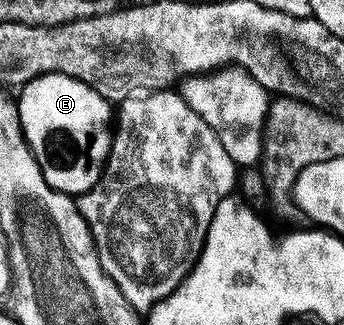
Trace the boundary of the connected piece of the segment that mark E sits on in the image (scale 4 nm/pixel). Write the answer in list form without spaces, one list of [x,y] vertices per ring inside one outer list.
[[[59,74],[39,76],[38,79],[23,85],[19,92],[20,128],[24,132],[25,142],[32,148],[34,158],[42,170],[43,183],[56,192],[67,192],[73,198],[79,197],[81,192],[89,192],[101,180],[101,173],[112,150],[113,133],[110,131],[110,121],[114,112],[113,109],[108,109],[111,108],[109,101],[101,98],[81,80]]]

